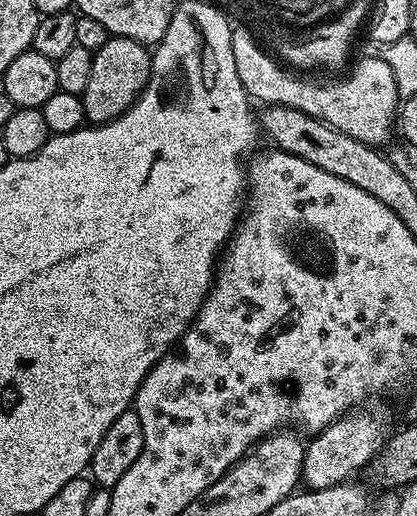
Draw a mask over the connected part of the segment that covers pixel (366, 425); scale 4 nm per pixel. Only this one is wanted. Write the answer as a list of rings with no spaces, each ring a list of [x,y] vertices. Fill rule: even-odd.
[[[364,404],[353,408],[315,435],[304,447],[304,463],[300,473],[303,485],[309,490],[330,488],[359,475],[393,433],[392,418],[384,406]]]

